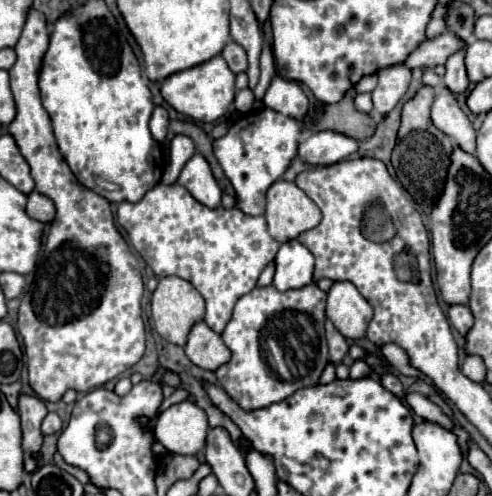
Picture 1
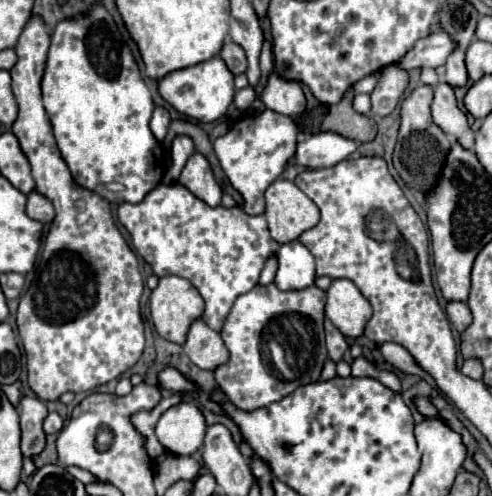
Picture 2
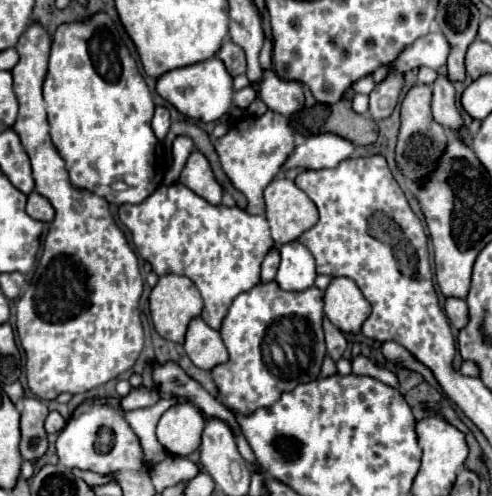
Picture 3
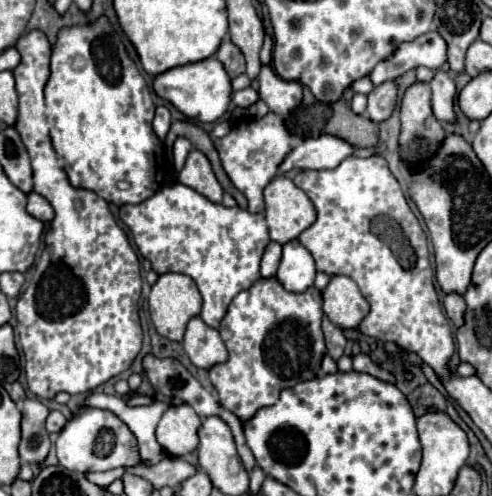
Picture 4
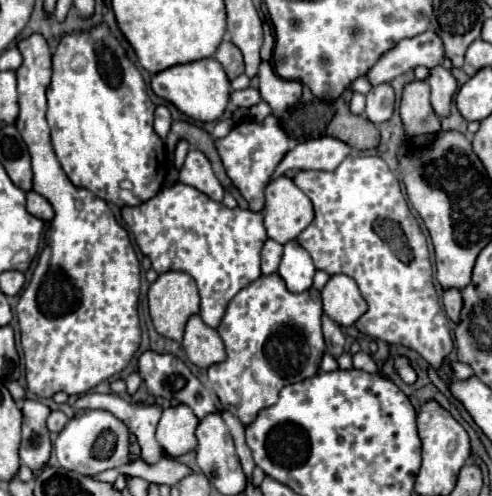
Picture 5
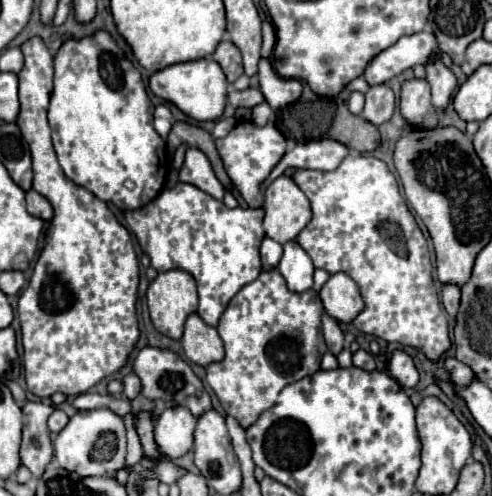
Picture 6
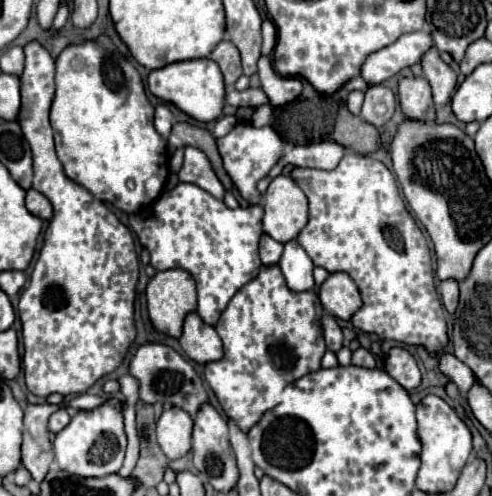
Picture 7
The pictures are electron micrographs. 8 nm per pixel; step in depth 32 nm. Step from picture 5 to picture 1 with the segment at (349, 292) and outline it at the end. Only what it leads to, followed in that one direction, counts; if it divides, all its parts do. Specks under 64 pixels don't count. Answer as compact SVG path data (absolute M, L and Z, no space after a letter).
M334 282L328 292L326 316L344 338L358 340L366 336L366 328L372 320L372 306L360 296L354 284Z

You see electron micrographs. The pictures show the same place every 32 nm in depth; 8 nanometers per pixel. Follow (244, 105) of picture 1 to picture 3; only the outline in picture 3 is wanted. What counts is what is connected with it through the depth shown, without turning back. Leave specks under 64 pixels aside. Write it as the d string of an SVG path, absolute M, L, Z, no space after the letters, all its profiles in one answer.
M252 86L234 92L234 104L236 104L238 108L248 108L254 100L256 100L256 90L254 90Z

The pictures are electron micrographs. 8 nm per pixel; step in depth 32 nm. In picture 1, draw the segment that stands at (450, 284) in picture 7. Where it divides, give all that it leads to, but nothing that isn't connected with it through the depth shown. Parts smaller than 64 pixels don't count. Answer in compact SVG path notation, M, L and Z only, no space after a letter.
M450 306L450 308L448 308L448 318L450 318L452 326L454 326L462 336L466 336L468 330L472 328L472 324L474 324L474 316L472 316L472 312L470 312L468 306Z

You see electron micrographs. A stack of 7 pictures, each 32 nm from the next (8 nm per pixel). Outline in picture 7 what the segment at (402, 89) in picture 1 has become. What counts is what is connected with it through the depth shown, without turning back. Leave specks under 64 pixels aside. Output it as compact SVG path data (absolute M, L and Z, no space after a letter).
M382 84L370 86L366 90L366 100L364 100L360 116L364 120L368 120L370 124L374 124L376 128L380 128L384 122L388 122L392 118L394 106L396 106L396 98L390 88L386 88Z

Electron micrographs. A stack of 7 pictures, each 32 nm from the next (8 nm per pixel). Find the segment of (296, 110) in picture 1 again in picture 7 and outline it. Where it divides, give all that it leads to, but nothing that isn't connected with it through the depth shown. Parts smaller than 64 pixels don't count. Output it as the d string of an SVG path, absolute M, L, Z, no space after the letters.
M262 56L258 60L258 76L260 76L260 86L272 106L284 106L284 104L296 100L302 92L302 82L298 78L280 76L272 68L270 58L266 58L266 56Z

